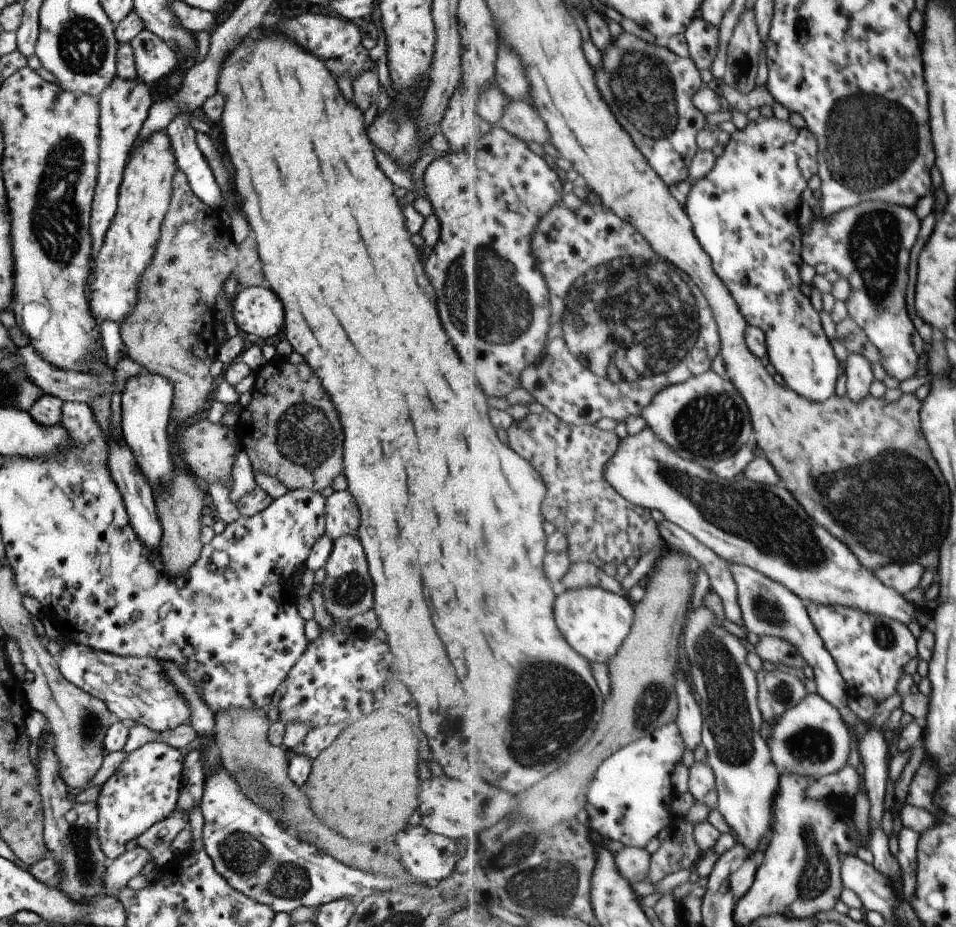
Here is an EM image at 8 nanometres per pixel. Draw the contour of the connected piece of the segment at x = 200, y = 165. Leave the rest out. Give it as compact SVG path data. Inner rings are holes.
M177 114L175 120L164 129L171 142L176 169L181 170L189 189L205 206L214 211L221 210L221 192L215 183L203 154L195 143L195 132L189 126L190 114Z

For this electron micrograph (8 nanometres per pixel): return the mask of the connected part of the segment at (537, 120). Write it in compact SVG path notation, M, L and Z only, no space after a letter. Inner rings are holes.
M509 97L509 106L505 108L499 126L524 142L551 144L551 132L545 120L539 116L535 107L525 100L513 100Z

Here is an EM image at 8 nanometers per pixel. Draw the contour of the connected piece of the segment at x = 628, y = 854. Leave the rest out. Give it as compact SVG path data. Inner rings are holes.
M624 847L615 853L615 864L631 884L643 882L651 871L651 854L638 847Z

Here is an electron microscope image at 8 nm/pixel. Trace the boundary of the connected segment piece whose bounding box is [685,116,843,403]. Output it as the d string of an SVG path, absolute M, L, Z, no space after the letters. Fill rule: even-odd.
M775 116L772 118L759 118L755 121L751 120L745 128L737 129L730 136L730 141L725 146L724 153L716 161L716 166L711 170L711 173L695 182L695 184L691 184L692 187L687 196L685 210L694 225L695 236L698 237L699 243L711 256L711 261L714 262L715 273L722 278L727 288L730 289L731 295L738 302L739 309L742 310L747 323L760 327L766 333L769 359L775 370L784 380L787 380L787 384L789 384L789 388L793 388L793 392L797 392L799 396L803 396L807 400L823 403L835 395L835 386L837 386L837 380L843 374L843 370L841 363L835 356L835 350L833 350L833 346L831 346L831 342L829 342L829 338L825 334L825 328L821 324L821 314L815 310L810 296L805 296L803 290L801 290L801 286L803 286L801 266L795 264L795 262L804 262L803 258L801 258L803 232L801 232L799 218L797 218L799 216L799 206L801 206L801 192L805 192L805 188L809 186L809 178L805 178L805 176L815 176L819 173L818 151L817 138L806 127L799 129L797 126L793 126L789 120L779 120Z

